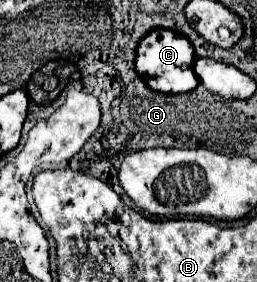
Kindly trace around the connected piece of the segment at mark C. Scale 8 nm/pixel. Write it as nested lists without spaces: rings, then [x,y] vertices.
[[[154,29],[144,37],[136,51],[136,71],[146,81],[146,85],[160,93],[188,93],[198,87],[196,73],[192,71],[194,63],[192,43],[182,33],[170,29]]]

